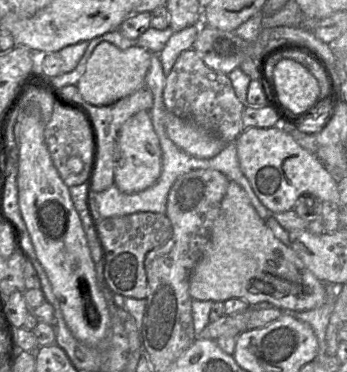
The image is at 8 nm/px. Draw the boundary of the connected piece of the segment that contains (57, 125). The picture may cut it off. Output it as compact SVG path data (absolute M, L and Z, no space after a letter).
M62 102L54 104L52 116L44 129L44 139L52 162L66 186L86 182L91 160L90 130L83 115Z

